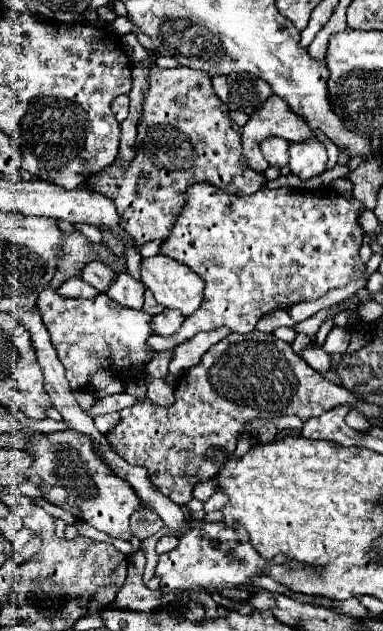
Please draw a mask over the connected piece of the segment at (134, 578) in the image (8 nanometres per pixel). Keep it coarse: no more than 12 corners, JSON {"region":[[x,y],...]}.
{"region":[[144,552],[130,558],[126,584],[110,608],[150,612],[177,598],[142,582]]}

